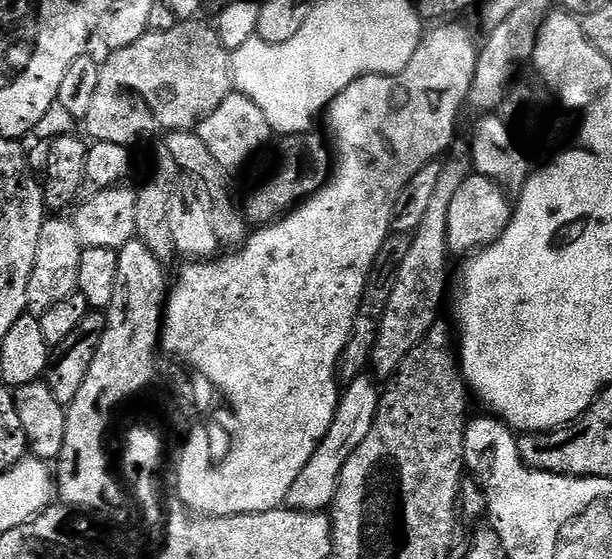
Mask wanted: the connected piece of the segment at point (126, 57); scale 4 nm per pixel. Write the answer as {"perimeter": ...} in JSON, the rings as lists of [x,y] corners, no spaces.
{"perimeter":[[[202,20],[181,21],[160,32],[150,30],[138,42],[113,49],[108,56],[101,63],[97,93],[90,112],[82,121],[82,128],[92,135],[93,141],[132,146],[135,140],[152,136],[155,132],[167,134],[195,129],[231,95],[234,88],[229,49],[222,46],[215,27],[202,23]]]}

